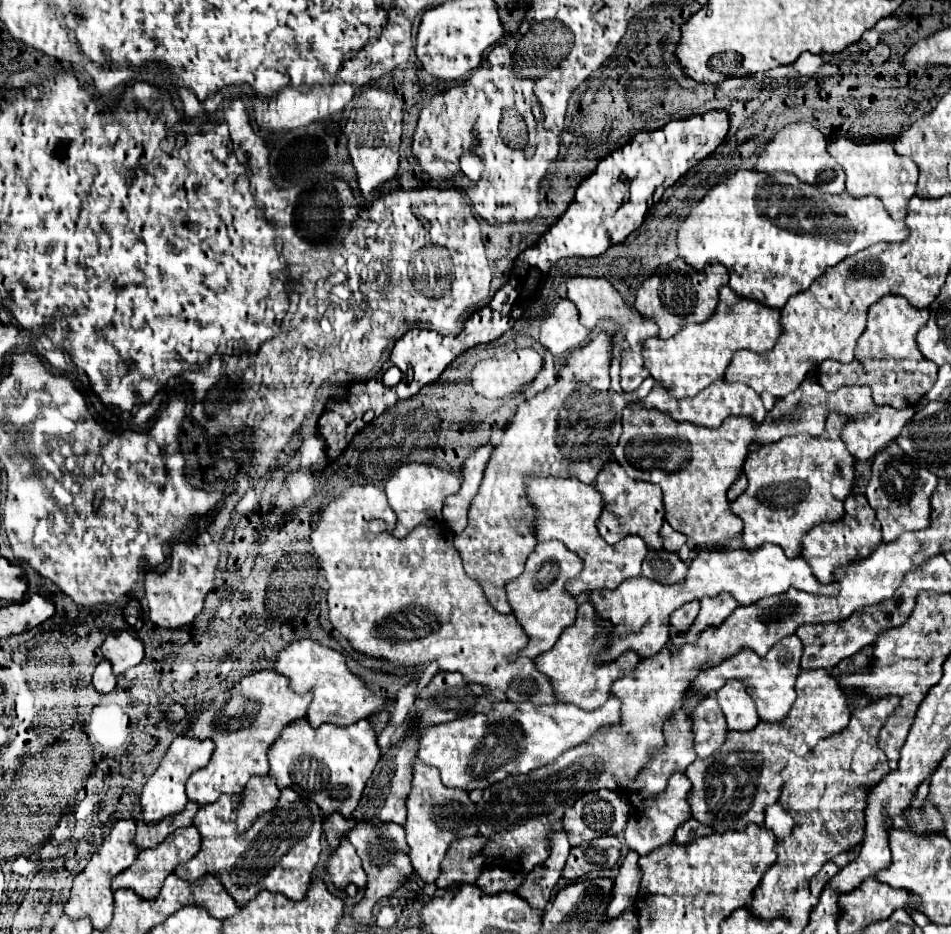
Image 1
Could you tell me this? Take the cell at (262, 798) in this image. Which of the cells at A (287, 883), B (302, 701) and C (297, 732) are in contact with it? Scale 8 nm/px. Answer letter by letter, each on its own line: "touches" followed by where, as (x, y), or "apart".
A: touches (254, 818)
B: touches (250, 778)
C: touches (274, 782)

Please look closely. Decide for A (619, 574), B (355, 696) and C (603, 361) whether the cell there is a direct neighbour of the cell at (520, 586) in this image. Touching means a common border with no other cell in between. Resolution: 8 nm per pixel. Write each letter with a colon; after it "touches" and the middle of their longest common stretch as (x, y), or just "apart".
A: touches (575, 554)
B: apart
C: touches (517, 577)

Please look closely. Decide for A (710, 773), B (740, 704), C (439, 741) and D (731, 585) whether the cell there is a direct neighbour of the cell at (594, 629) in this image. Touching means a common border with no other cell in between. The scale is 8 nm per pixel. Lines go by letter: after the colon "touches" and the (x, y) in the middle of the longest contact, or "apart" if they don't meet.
A: apart
B: apart
C: touches (584, 708)
D: touches (609, 639)

